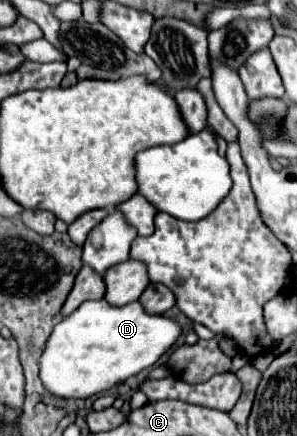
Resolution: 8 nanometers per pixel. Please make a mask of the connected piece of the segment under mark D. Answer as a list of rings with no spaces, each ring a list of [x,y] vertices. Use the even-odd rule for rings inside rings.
[[[107,300],[83,302],[71,316],[59,322],[49,336],[47,348],[41,356],[41,380],[47,390],[61,398],[89,398],[93,394],[105,392],[141,370],[153,366],[181,336],[181,324],[161,314],[145,312],[141,302],[131,302],[125,306],[111,306]]]

